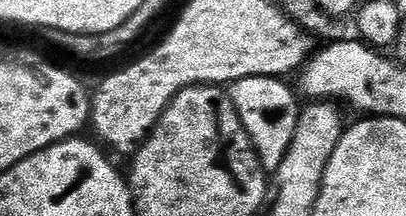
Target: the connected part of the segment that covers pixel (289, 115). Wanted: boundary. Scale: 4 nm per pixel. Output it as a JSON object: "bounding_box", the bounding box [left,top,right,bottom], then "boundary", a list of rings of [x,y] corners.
{"bounding_box":[228,76,300,174],"boundary":[[[249,76],[235,80],[228,88],[232,106],[236,114],[240,114],[240,122],[260,158],[262,169],[268,174],[284,162],[284,154],[288,154],[288,146],[292,146],[292,134],[296,134],[300,103],[286,83],[276,76]]]}

